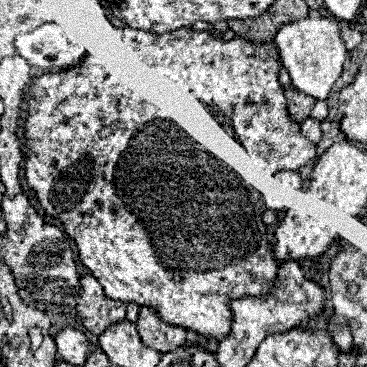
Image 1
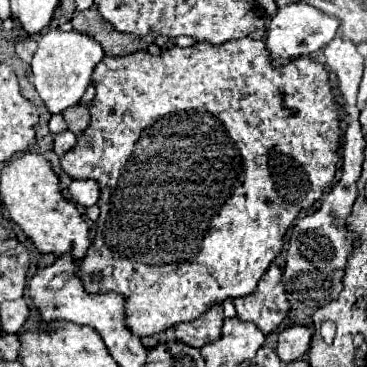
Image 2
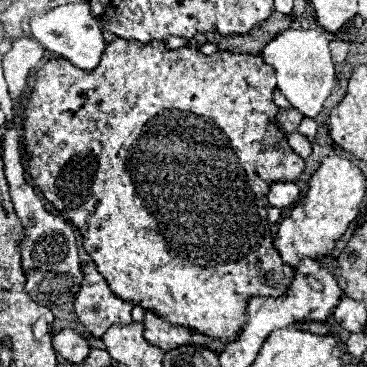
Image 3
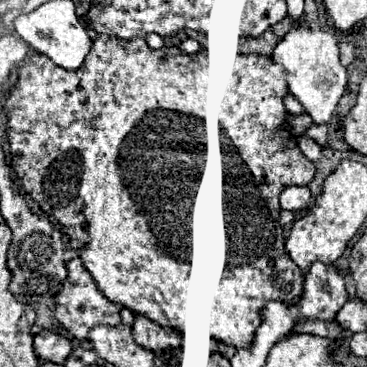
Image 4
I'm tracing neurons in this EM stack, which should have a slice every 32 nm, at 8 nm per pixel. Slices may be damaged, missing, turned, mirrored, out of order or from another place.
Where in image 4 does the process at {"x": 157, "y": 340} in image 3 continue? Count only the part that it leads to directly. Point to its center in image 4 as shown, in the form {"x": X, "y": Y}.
{"x": 155, "y": 338}

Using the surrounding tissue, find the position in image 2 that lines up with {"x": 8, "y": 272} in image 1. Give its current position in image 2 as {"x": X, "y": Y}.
{"x": 352, "y": 264}

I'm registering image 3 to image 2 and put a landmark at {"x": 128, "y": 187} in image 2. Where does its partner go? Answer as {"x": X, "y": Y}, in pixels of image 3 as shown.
{"x": 238, "y": 187}

